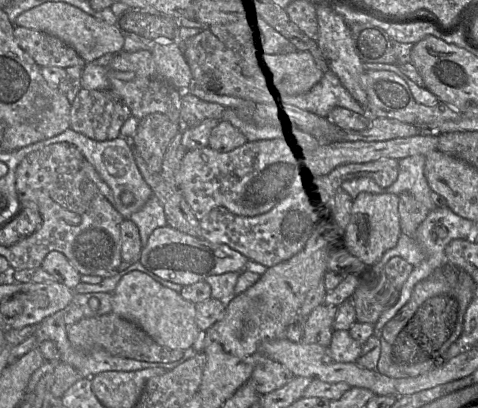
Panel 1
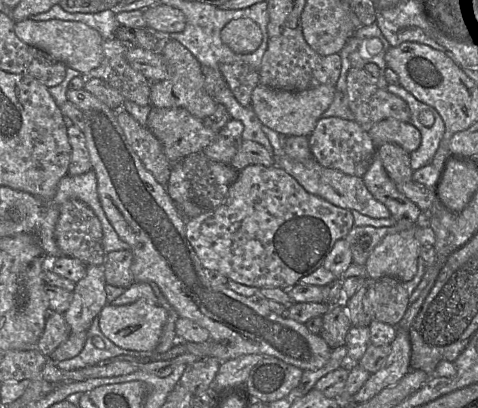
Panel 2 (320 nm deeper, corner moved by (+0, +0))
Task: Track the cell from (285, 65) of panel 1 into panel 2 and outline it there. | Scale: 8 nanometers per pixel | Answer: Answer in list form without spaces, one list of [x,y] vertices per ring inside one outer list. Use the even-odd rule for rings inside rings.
[[[259,84],[251,96],[251,107],[264,126],[283,136],[310,136],[323,113],[334,100],[336,87],[320,85],[308,90],[291,92]]]

